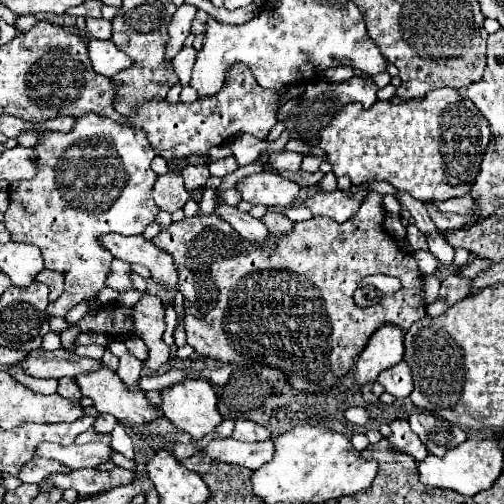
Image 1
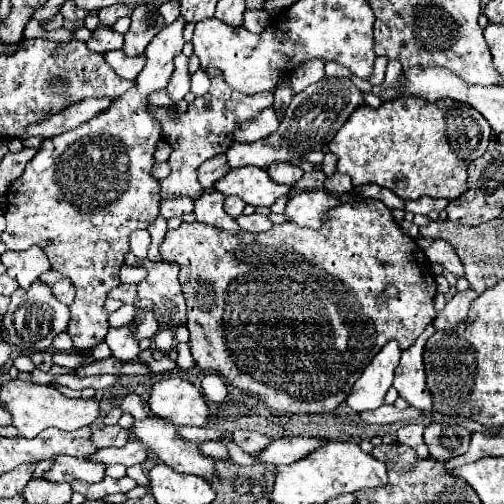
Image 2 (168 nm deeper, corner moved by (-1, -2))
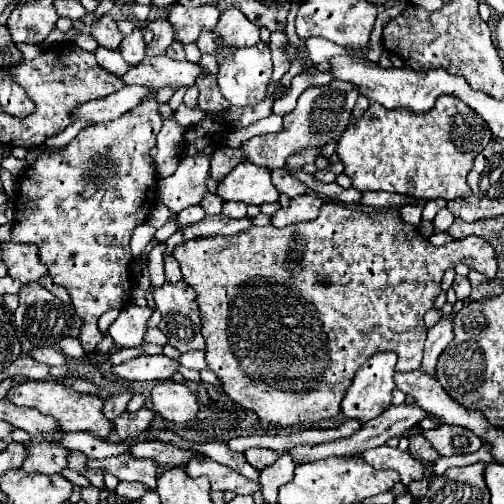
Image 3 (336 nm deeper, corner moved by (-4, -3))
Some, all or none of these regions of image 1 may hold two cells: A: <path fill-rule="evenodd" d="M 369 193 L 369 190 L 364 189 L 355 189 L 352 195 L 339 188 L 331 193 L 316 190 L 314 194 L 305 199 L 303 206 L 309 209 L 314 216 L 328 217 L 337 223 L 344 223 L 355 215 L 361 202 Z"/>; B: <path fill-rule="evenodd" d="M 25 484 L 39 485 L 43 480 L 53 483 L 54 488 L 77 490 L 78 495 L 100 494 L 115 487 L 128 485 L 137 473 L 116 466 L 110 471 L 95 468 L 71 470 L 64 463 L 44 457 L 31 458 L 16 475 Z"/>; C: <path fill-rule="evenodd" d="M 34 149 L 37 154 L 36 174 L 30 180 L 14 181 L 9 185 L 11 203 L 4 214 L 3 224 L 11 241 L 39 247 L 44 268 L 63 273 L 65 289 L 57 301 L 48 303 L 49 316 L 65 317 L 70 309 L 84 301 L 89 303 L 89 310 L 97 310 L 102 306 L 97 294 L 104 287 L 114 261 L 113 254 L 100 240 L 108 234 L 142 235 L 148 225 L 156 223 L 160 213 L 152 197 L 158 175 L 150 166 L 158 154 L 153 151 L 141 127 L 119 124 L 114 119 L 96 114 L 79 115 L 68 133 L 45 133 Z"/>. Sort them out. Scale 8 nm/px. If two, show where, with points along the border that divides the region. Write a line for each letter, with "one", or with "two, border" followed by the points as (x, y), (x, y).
A: one
B: two, border (72, 471), (69, 473), (57, 472), (50, 474), (46, 479)
C: one

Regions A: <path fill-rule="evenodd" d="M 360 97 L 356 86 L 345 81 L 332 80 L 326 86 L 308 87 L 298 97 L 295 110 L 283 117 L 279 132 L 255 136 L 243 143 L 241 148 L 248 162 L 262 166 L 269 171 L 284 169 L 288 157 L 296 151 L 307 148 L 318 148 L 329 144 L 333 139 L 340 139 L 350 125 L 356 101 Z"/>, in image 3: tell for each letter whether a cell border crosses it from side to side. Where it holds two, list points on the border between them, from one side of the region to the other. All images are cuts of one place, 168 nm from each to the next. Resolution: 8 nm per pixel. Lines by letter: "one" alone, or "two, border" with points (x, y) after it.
A: one

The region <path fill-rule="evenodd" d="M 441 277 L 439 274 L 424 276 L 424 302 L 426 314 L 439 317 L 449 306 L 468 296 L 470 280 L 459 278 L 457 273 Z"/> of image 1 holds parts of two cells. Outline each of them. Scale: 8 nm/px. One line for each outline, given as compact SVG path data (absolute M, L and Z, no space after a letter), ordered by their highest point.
M457 273L441 277L438 297L433 303L426 305L426 314L430 317L439 317L445 313L449 306L455 305L464 297L468 296L470 280L459 278Z
M434 274L424 276L423 289L424 289L424 302L429 305L438 297L438 291L441 284L441 275Z

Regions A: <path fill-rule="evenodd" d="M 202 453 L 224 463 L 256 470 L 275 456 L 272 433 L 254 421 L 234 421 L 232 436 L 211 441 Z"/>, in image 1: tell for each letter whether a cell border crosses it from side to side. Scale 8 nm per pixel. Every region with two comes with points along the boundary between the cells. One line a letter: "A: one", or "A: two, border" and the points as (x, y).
A: two, border (232, 436), (247, 442), (272, 438)

